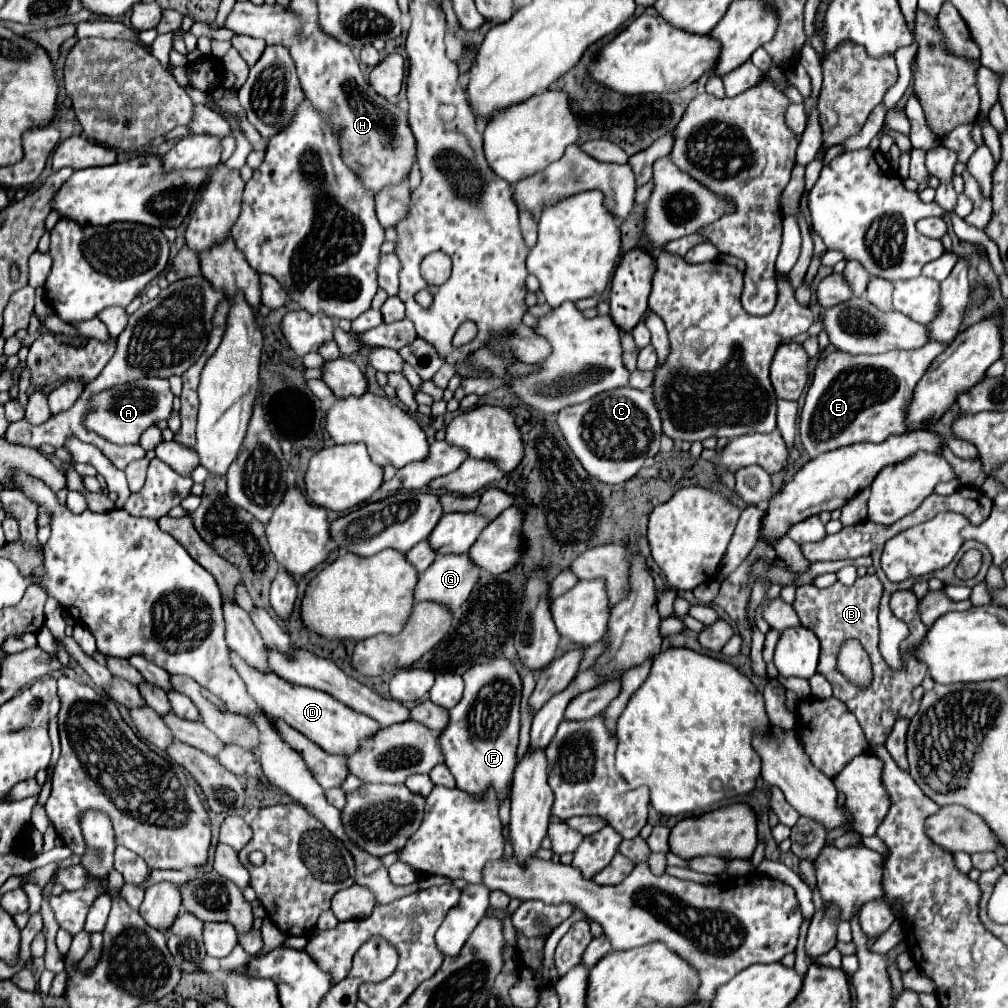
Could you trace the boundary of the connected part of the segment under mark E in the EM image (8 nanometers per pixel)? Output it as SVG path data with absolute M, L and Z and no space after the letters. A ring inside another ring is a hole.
M928 341L918 349L896 349L878 355L850 355L832 351L824 355L814 371L800 413L800 439L806 453L814 459L826 451L846 445L872 441L882 443L890 435L908 431L906 411L912 403L914 389L930 363L944 351L944 345Z

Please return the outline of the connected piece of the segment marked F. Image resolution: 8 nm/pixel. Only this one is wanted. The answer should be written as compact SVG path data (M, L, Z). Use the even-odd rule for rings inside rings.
M494 659L488 665L468 669L464 673L464 683L466 689L460 703L450 709L448 725L438 733L438 747L458 789L480 797L494 785L498 799L502 799L516 763L522 681L508 659Z

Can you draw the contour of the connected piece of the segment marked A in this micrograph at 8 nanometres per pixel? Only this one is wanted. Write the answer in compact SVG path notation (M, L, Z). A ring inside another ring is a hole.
M142 377L112 389L104 389L100 393L94 393L88 401L90 411L84 415L84 427L88 431L98 433L100 437L108 439L110 443L116 445L126 445L126 443L138 443L140 433L150 427L154 421L168 419L172 411L172 391L168 379L160 377Z

